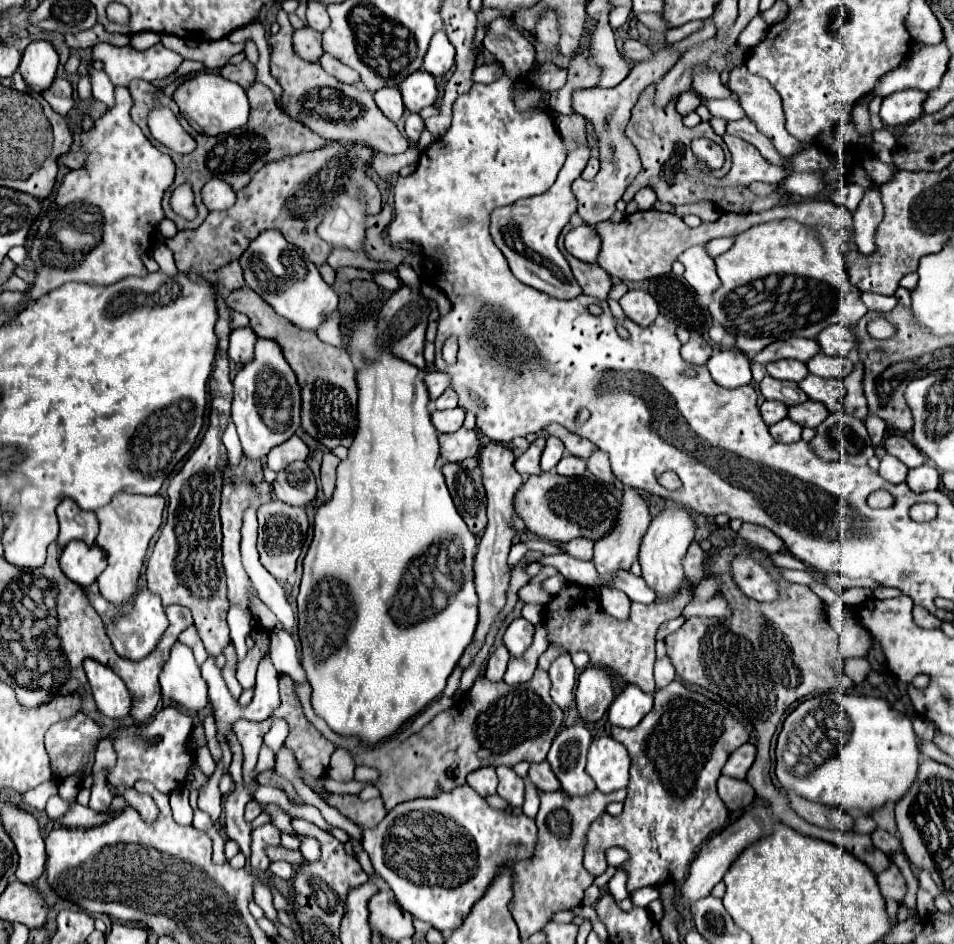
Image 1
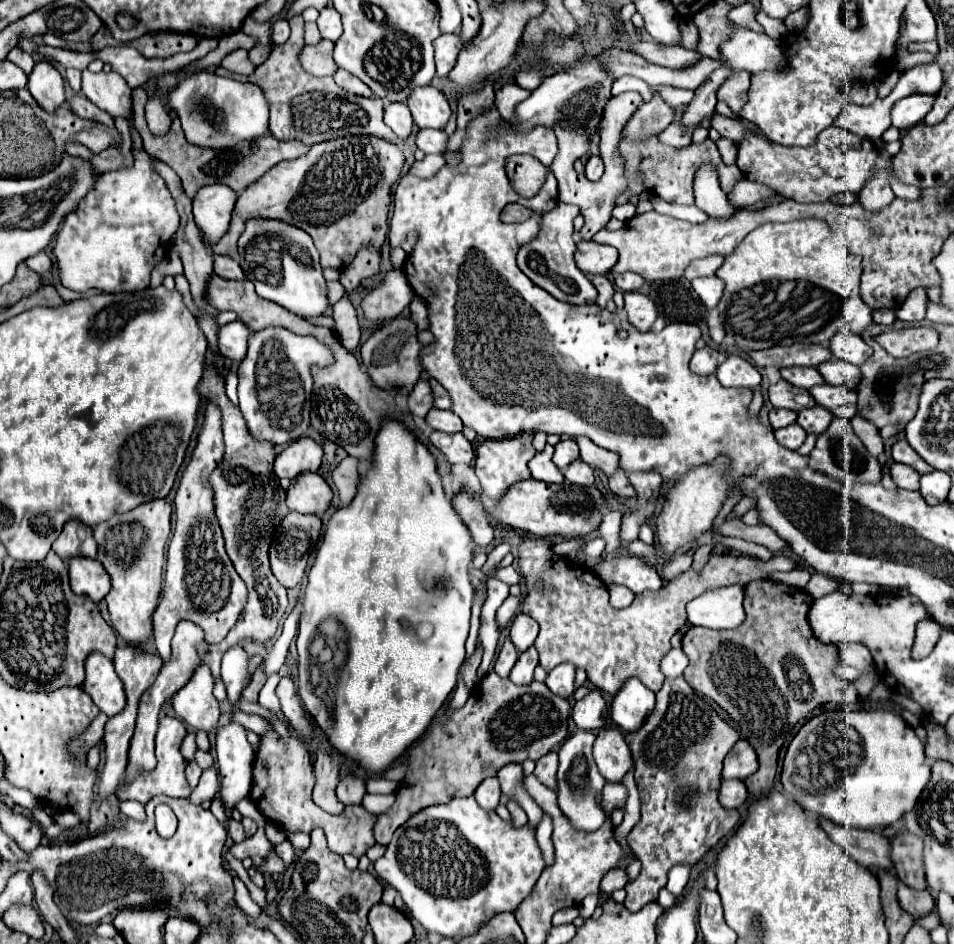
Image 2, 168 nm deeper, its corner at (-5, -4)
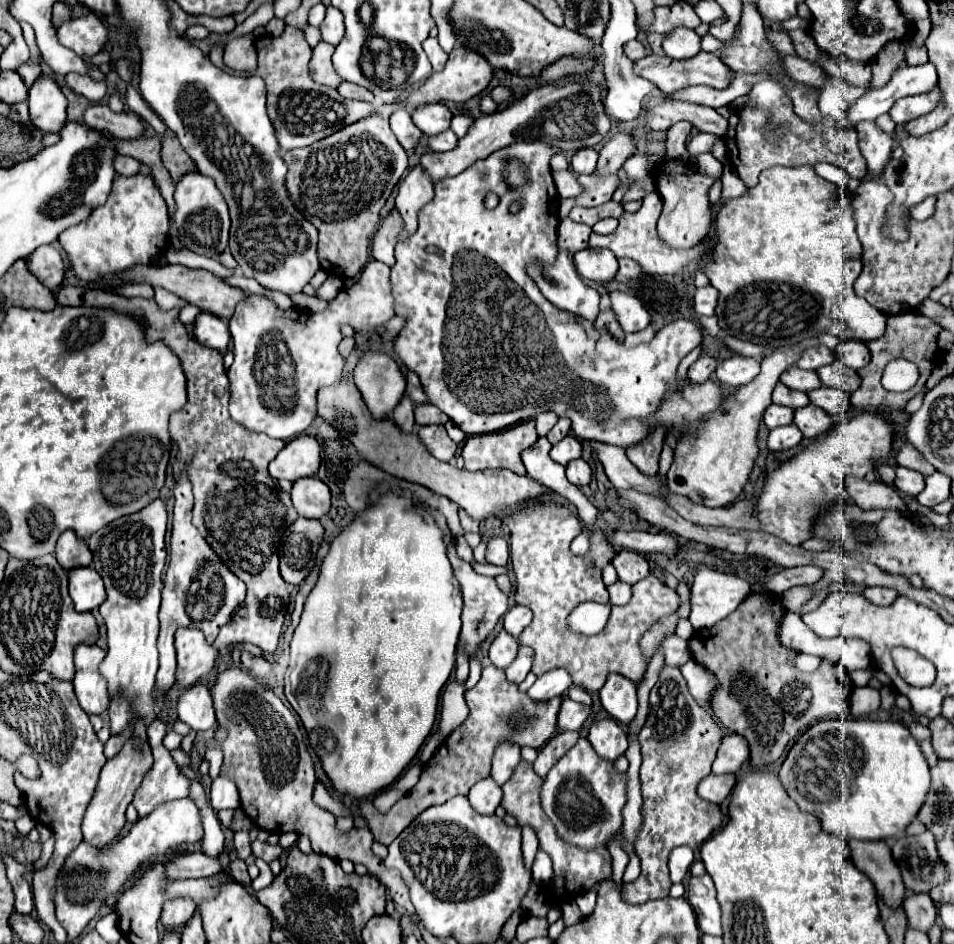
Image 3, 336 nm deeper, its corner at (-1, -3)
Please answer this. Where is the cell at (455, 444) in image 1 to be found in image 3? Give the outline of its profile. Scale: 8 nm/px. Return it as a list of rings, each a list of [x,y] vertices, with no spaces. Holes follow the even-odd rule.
[[[425,425],[417,431],[417,437],[425,445],[425,449],[439,461],[451,461],[455,457],[457,445],[449,439],[443,425]]]

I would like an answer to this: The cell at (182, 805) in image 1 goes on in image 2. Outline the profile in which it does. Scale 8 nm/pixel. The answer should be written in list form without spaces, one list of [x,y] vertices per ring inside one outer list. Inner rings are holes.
[[[211,768],[211,770],[205,770],[201,780],[199,780],[199,786],[193,790],[189,800],[191,803],[200,805],[205,800],[213,800],[219,792],[219,774],[217,774],[217,768]]]

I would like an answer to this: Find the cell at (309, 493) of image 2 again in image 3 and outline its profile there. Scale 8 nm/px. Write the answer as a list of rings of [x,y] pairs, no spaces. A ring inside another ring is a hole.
[[[303,477],[293,483],[291,499],[301,517],[321,519],[331,509],[331,491],[319,477]]]

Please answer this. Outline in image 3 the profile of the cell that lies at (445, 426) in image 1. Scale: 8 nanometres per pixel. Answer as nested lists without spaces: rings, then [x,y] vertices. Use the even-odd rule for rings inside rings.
[[[423,403],[423,405],[415,407],[415,423],[417,425],[433,425],[433,423],[445,425],[447,421],[449,421],[449,417],[431,403]]]

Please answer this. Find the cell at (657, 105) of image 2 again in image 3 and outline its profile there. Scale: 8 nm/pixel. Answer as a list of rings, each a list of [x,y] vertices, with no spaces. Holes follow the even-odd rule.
[[[621,131],[609,139],[609,143],[599,151],[599,161],[595,167],[595,175],[605,177],[613,175],[621,169],[627,157],[635,153],[635,137],[631,131]]]

